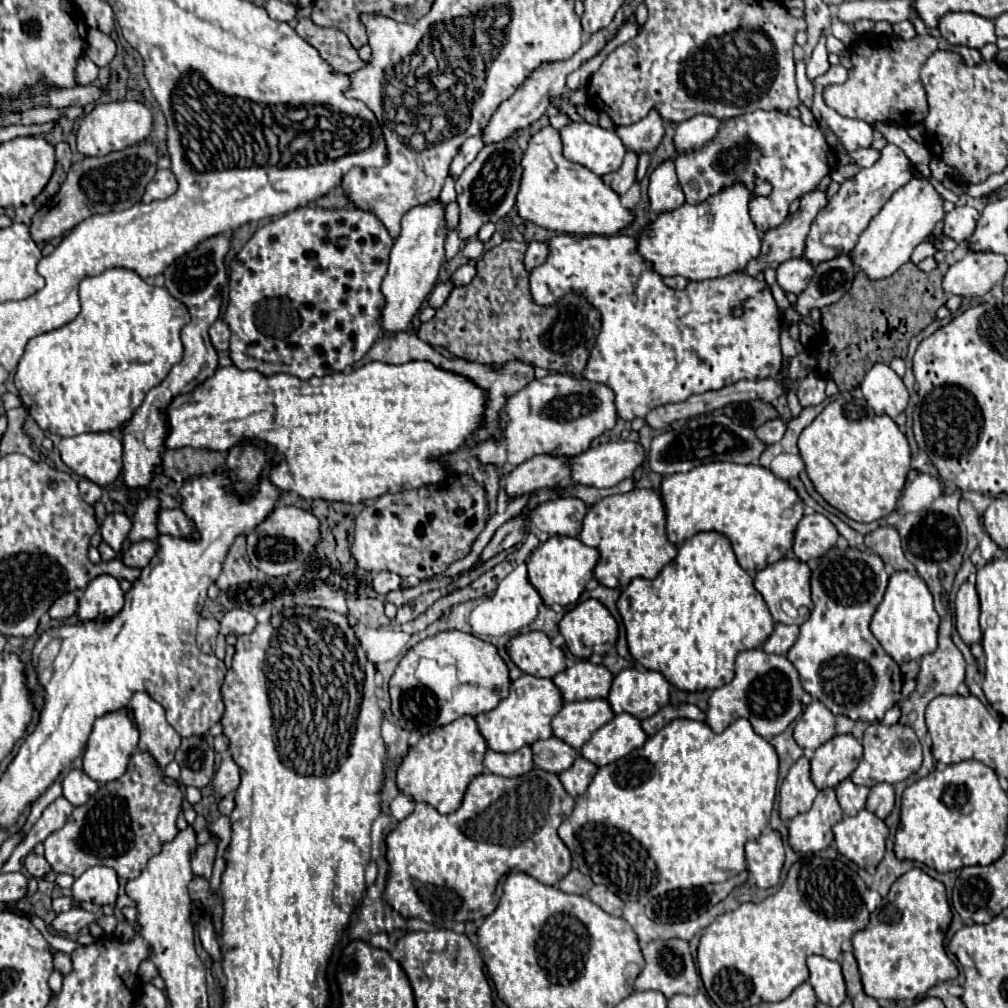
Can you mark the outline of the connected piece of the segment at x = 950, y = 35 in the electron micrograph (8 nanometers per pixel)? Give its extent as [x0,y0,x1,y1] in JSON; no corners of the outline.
[939,12,997,48]

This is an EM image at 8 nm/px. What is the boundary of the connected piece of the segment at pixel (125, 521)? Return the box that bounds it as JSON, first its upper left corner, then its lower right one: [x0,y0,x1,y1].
[101,512,131,552]

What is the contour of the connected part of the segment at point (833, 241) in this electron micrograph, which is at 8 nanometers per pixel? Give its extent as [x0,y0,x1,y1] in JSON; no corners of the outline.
[801,144,913,266]

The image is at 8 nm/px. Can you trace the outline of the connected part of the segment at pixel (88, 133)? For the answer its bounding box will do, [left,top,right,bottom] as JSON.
[77,102,151,156]

